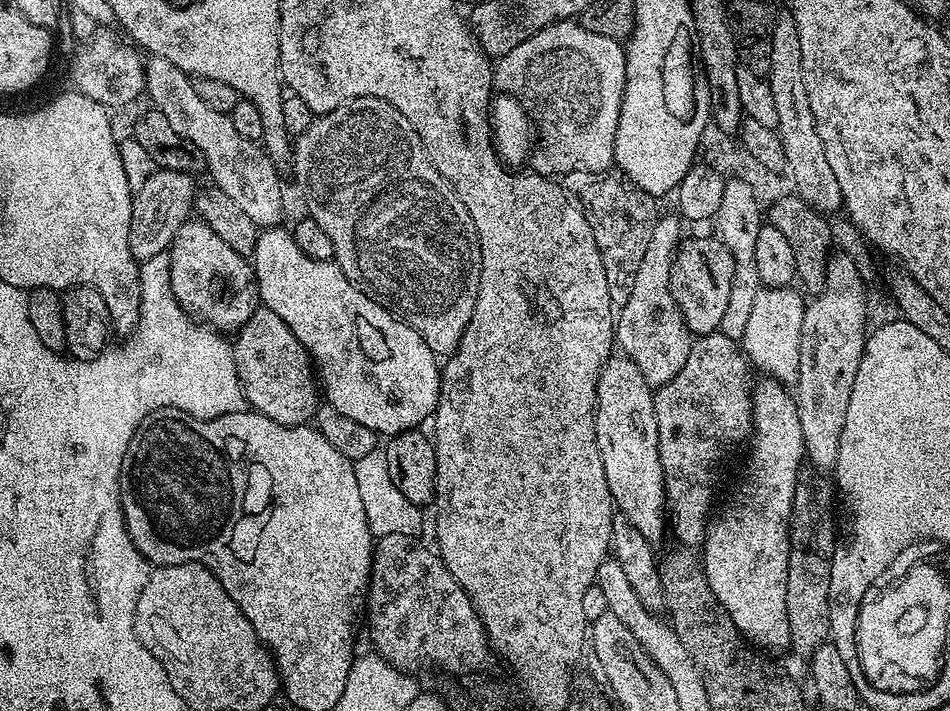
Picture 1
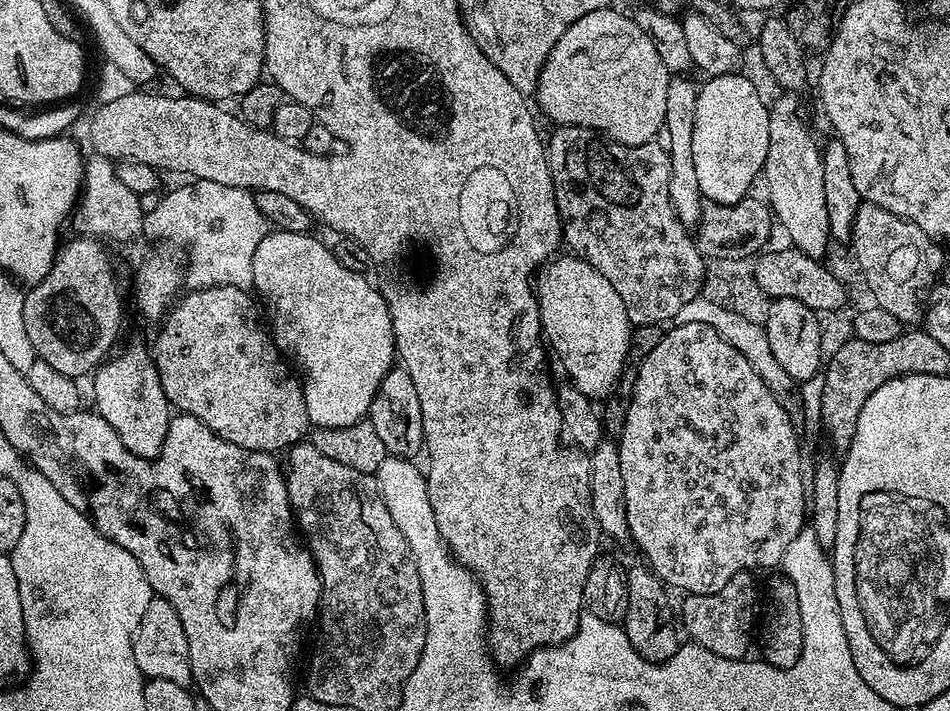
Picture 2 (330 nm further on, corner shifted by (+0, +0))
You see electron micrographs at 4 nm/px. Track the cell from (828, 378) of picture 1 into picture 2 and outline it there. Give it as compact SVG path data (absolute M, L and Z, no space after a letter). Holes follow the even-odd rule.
M780 94L776 101L771 101L768 109L770 118L770 150L766 150L766 162L762 173L763 183L768 183L767 203L770 205L773 217L784 227L789 236L791 247L805 252L807 256L824 258L830 245L828 234L828 215L826 214L826 190L822 187L822 148L812 137L804 116L800 113L800 99L796 94Z

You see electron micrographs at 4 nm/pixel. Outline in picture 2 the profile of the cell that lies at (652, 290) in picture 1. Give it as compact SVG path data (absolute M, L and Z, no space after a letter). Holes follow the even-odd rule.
M676 74L671 77L666 86L666 118L662 129L663 135L668 135L666 147L670 158L670 202L674 214L685 226L695 226L700 223L700 215L705 206L705 199L700 195L698 186L698 173L694 170L694 146L692 135L694 134L694 110L698 110L697 81L687 80L684 74Z

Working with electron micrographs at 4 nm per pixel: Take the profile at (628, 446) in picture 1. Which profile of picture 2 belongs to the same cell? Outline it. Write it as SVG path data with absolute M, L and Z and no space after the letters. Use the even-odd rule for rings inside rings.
M575 254L557 255L540 269L534 280L536 299L540 302L540 326L547 347L556 351L560 364L571 384L589 398L604 398L619 385L628 364L628 351L632 345L632 329L626 306L618 298L618 290Z

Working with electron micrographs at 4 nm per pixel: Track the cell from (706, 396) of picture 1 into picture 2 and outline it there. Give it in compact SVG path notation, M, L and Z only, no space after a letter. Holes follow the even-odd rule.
M686 322L672 326L660 337L658 346L646 354L646 358L635 369L636 382L632 386L630 414L626 414L626 426L618 437L622 478L626 482L626 518L628 535L632 542L644 551L647 567L651 568L669 589L681 588L681 593L710 595L722 590L734 574L772 568L781 563L786 546L798 538L806 526L806 476L800 473L800 440L796 437L793 417L774 398L770 386L758 376L758 370L718 330L702 322Z

